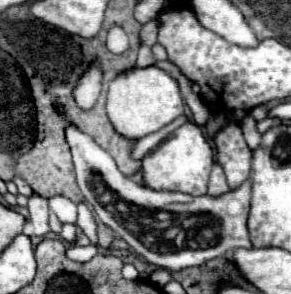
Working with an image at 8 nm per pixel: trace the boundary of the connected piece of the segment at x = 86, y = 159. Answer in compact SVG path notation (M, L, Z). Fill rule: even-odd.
M72 123L66 127L66 143L72 151L76 181L84 199L92 205L98 219L148 263L162 269L180 271L202 265L238 247L252 247L246 229L250 209L250 181L244 181L238 189L232 189L220 197L192 197L184 193L152 191L122 175L114 159L90 135L82 133ZM126 197L132 199L126 201Z

